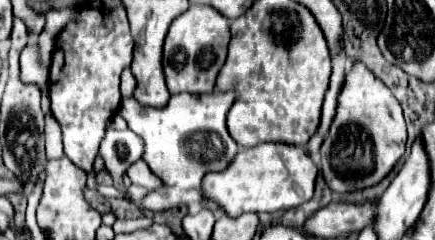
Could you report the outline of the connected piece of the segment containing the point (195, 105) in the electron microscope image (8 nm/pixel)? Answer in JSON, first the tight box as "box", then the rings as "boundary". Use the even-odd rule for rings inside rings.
{"box":[119,92,239,190],"boundary":[[[211,92],[211,94],[175,94],[171,96],[169,104],[165,108],[151,108],[139,104],[135,98],[121,100],[119,116],[127,122],[129,130],[133,130],[137,136],[143,138],[145,152],[143,160],[149,164],[149,168],[163,180],[167,186],[179,186],[183,190],[189,188],[201,188],[201,178],[205,172],[223,170],[227,164],[235,158],[239,152],[239,146],[235,140],[231,140],[225,116],[235,100],[233,92]],[[197,142],[199,152],[189,154],[189,144]]]}

